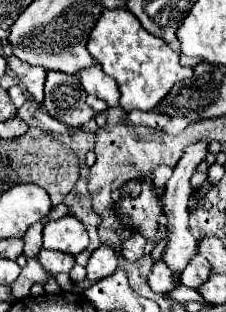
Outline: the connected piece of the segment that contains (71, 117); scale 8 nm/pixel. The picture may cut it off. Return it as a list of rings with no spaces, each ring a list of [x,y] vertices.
[[[47,73],[45,83],[45,101],[43,109],[57,121],[67,127],[81,127],[93,119],[95,111],[85,103],[87,93],[81,89],[81,83],[75,75],[67,73]]]

